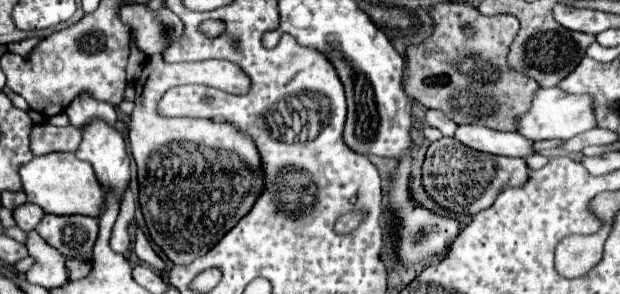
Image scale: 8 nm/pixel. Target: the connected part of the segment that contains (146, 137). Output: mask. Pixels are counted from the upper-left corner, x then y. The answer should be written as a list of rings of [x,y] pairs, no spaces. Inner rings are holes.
[[[149,57],[139,81],[135,83],[135,109],[129,123],[129,145],[139,169],[139,205],[151,239],[177,265],[187,265],[205,255],[235,223],[253,207],[263,191],[263,173],[259,153],[249,137],[239,133],[231,123],[189,117],[163,117],[157,113],[157,103],[173,85],[206,85],[233,95],[249,91],[249,77],[231,61],[197,61],[197,63],[165,63],[161,57]]]

